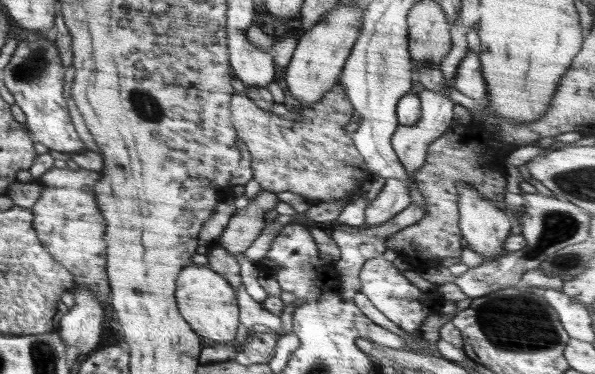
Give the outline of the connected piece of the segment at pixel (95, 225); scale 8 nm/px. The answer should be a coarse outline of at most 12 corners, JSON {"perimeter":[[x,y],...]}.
{"perimeter":[[51,167],[30,209],[39,242],[109,299],[99,172]]}

